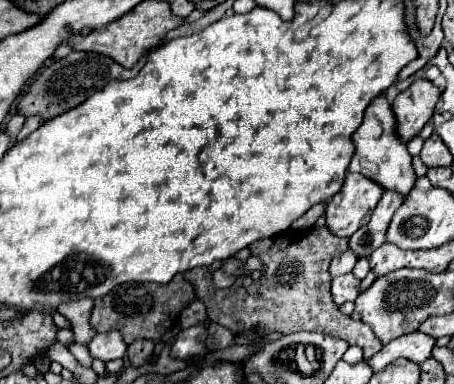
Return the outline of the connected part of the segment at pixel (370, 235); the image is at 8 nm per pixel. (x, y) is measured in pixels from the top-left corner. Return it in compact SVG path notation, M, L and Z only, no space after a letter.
M384 191L384 195L382 195L380 203L376 205L368 225L360 227L354 233L354 237L350 237L350 249L358 257L370 257L372 251L376 251L384 243L386 229L392 221L394 211L402 205L402 201L404 201L402 195L398 195L394 191Z

